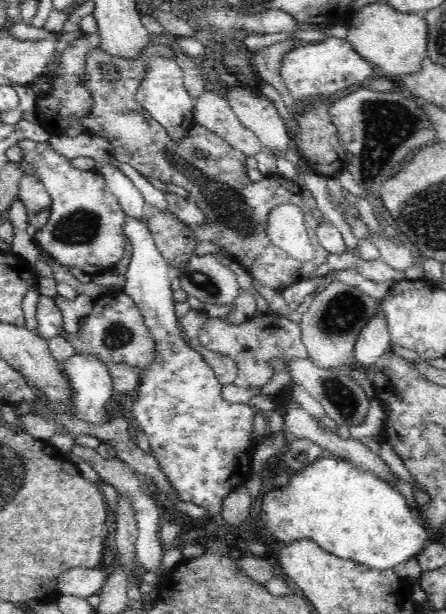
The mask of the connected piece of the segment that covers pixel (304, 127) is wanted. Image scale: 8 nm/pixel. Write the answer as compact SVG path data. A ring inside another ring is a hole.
M333 94L331 99L326 96L315 96L297 102L294 119L296 121L296 130L291 133L292 147L296 148L299 155L306 161L308 167L316 174L321 176L341 175L347 169L349 160L345 158L347 152L344 143L340 141L340 135L330 116L330 105L333 99L339 99Z

